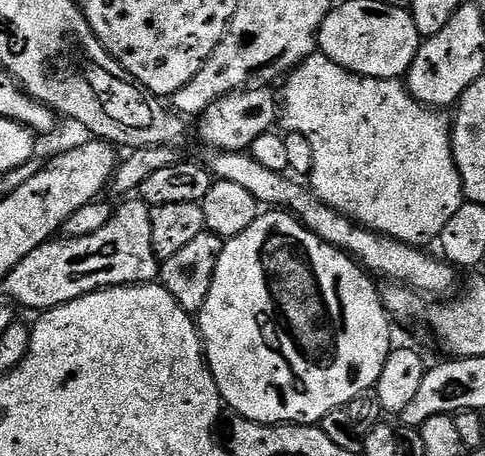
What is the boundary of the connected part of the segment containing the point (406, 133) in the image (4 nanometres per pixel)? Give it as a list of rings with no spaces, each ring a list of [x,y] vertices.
[[[320,52],[310,54],[296,70],[284,79],[284,82],[285,91],[279,94],[279,122],[280,125],[286,126],[284,129],[288,133],[307,136],[307,144],[311,144],[313,170],[307,175],[307,182],[313,193],[317,195],[317,199],[330,206],[342,217],[349,218],[350,221],[365,227],[367,230],[373,230],[374,233],[380,234],[382,238],[394,238],[396,242],[405,242],[409,246],[418,248],[428,247],[428,242],[436,243],[441,237],[443,228],[447,228],[447,220],[451,220],[451,216],[455,216],[455,212],[459,212],[459,208],[464,206],[467,201],[465,189],[453,159],[450,119],[448,117],[445,119],[441,115],[444,113],[440,109],[429,109],[415,101],[404,81],[396,78],[365,78],[361,74],[352,74],[351,71],[344,70],[327,55]]]

